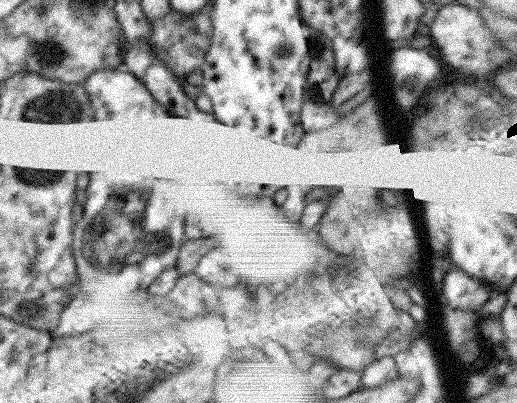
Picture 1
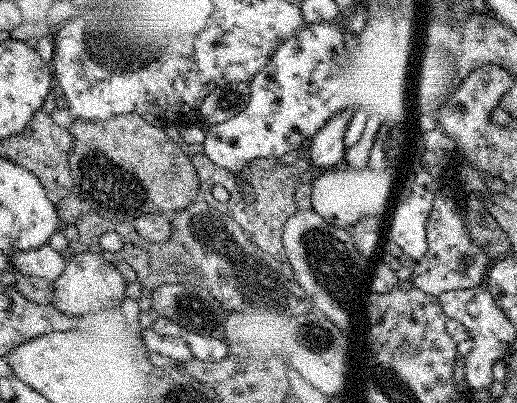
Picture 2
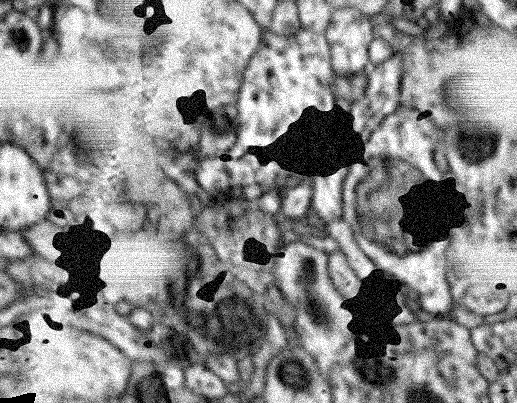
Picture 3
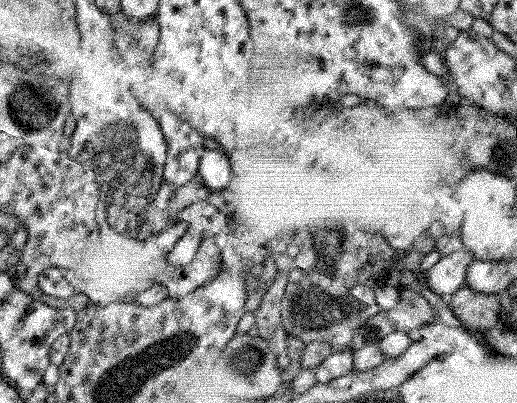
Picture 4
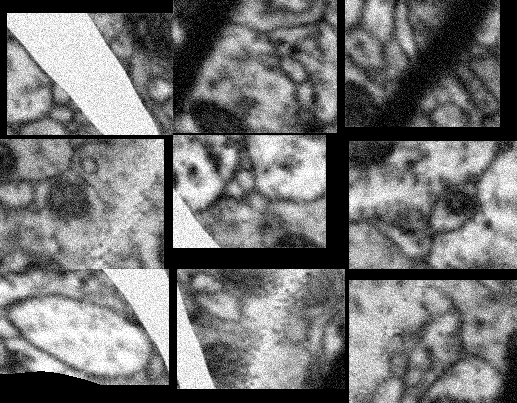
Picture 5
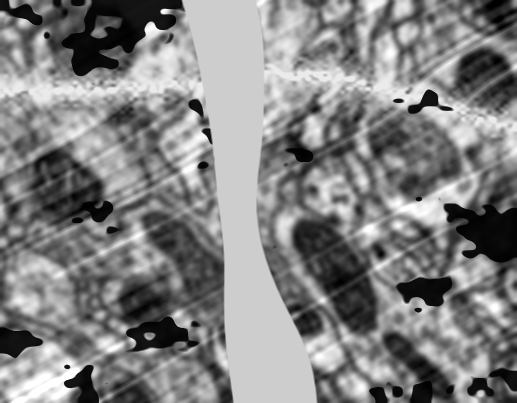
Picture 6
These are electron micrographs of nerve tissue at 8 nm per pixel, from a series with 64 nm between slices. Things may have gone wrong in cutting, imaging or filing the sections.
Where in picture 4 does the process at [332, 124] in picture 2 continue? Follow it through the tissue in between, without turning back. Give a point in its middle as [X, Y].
[215, 170]

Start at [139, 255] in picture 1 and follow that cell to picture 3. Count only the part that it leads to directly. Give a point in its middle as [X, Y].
[393, 192]

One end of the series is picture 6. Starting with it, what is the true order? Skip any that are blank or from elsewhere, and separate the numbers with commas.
6, 2, 5, 3, 4, 1

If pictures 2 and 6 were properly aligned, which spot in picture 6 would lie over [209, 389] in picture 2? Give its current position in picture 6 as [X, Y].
[151, 388]

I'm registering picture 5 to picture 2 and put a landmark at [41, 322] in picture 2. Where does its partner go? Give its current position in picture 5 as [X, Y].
[23, 284]

